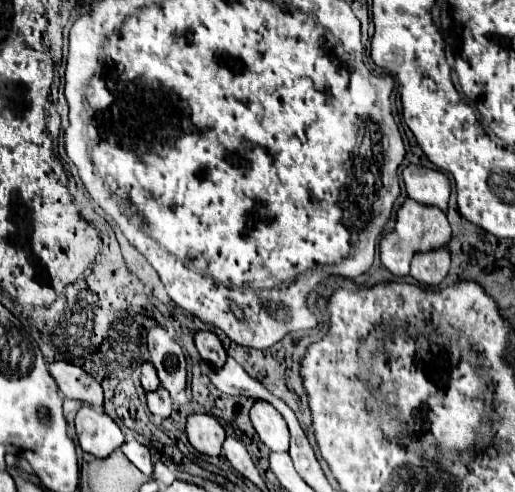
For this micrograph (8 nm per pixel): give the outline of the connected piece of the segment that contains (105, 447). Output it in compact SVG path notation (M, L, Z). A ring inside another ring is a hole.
M91 404L81 406L75 418L75 426L81 448L99 458L109 456L115 448L119 448L125 442L125 434L115 424L115 420L109 418L105 410L95 408ZM103 422L105 422L105 430L103 430Z

